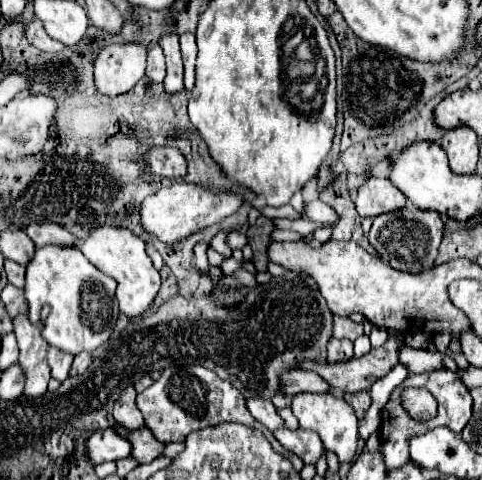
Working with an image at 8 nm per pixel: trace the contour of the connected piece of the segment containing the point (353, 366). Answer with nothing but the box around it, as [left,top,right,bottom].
[301,336,403,394]

